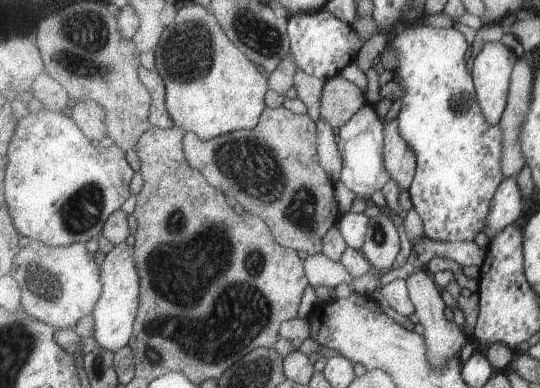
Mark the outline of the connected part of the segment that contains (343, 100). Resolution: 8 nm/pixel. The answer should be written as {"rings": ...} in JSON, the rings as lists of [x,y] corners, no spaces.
{"rings":[[[338,74],[325,82],[321,98],[321,118],[330,126],[340,128],[340,126],[348,124],[354,118],[354,115],[368,102],[366,89],[360,88],[359,84],[354,84]]]}

